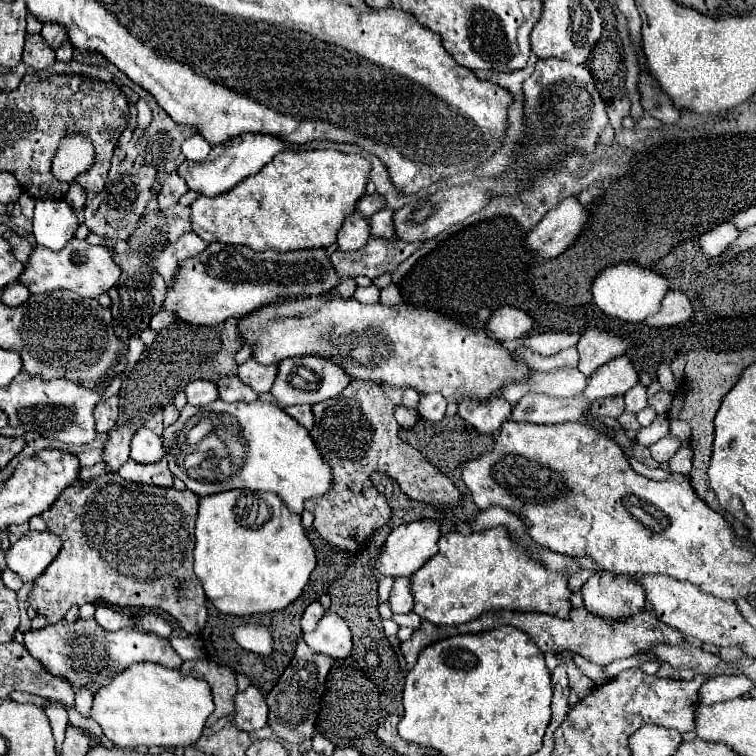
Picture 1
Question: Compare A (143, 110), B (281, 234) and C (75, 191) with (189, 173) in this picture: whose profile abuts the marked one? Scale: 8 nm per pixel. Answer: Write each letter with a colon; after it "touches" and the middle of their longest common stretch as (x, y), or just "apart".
A: apart
B: touches (251, 175)
C: apart

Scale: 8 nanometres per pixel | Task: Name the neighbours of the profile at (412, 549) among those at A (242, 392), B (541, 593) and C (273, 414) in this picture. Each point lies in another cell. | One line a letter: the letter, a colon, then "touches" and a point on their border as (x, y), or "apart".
A: apart
B: touches (429, 559)
C: apart

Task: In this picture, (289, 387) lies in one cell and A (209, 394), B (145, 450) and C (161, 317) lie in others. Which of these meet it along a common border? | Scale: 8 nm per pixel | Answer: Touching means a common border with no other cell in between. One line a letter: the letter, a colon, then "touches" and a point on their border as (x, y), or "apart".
A: apart
B: apart
C: apart

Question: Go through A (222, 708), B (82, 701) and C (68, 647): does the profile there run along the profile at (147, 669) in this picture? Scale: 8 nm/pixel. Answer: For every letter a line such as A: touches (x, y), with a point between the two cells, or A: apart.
A: touches (210, 689)
B: touches (91, 705)
C: touches (132, 664)

